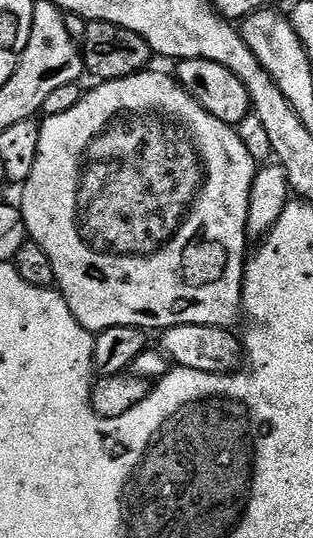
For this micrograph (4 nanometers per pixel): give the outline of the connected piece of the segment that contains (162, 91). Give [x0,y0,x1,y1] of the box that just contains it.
[20,69,256,333]

